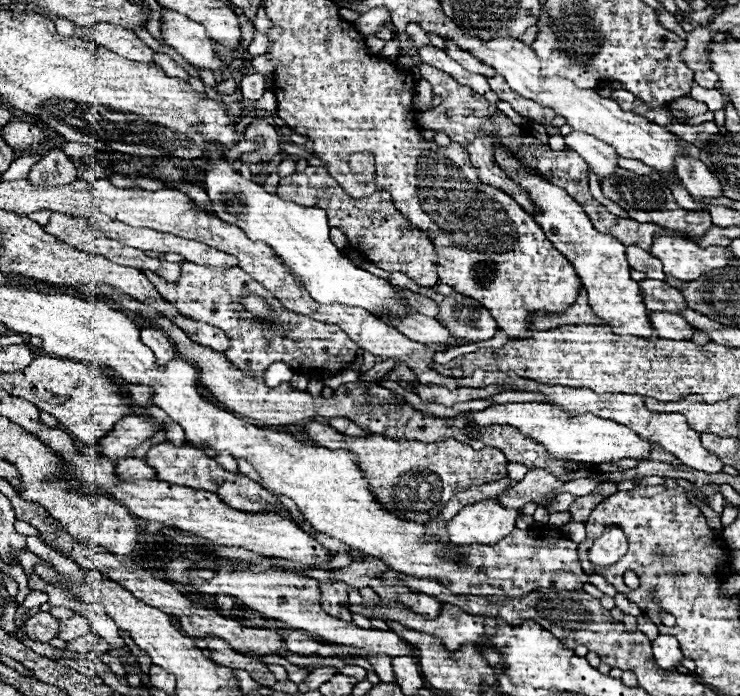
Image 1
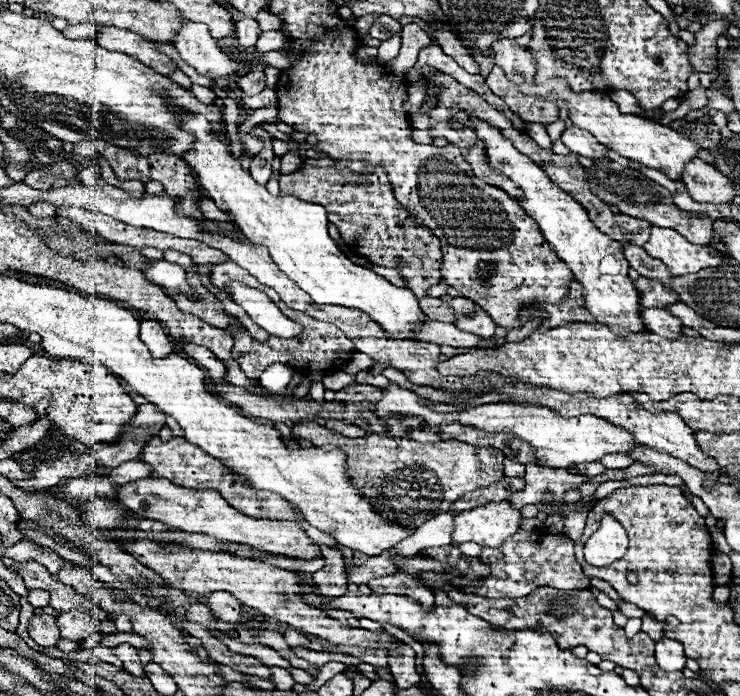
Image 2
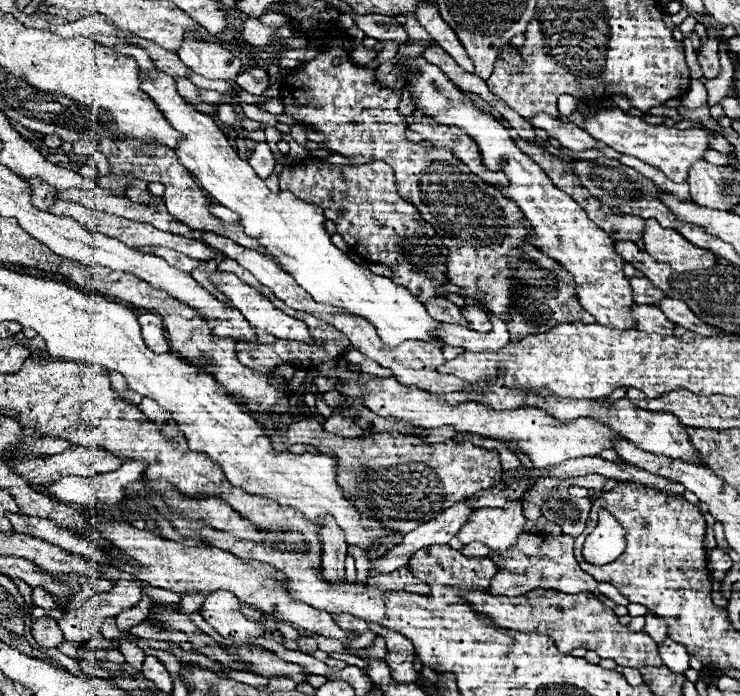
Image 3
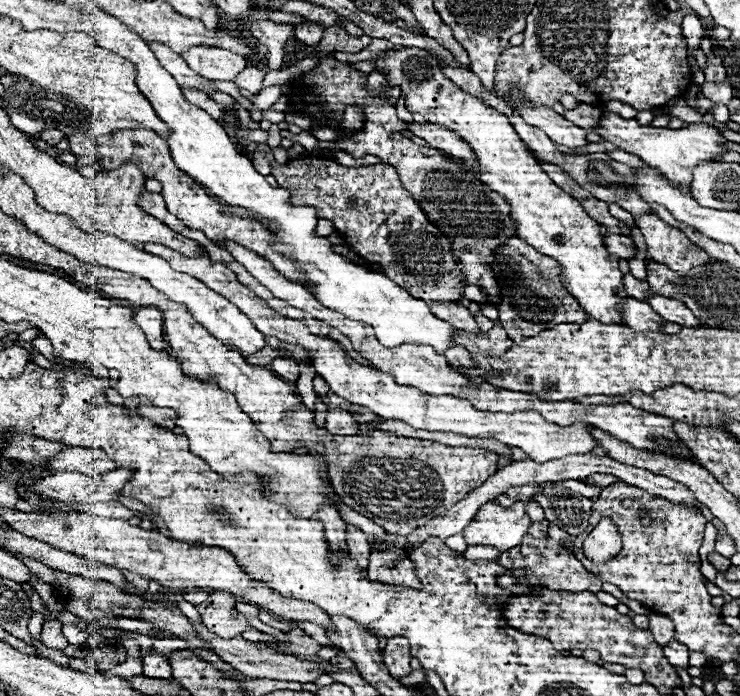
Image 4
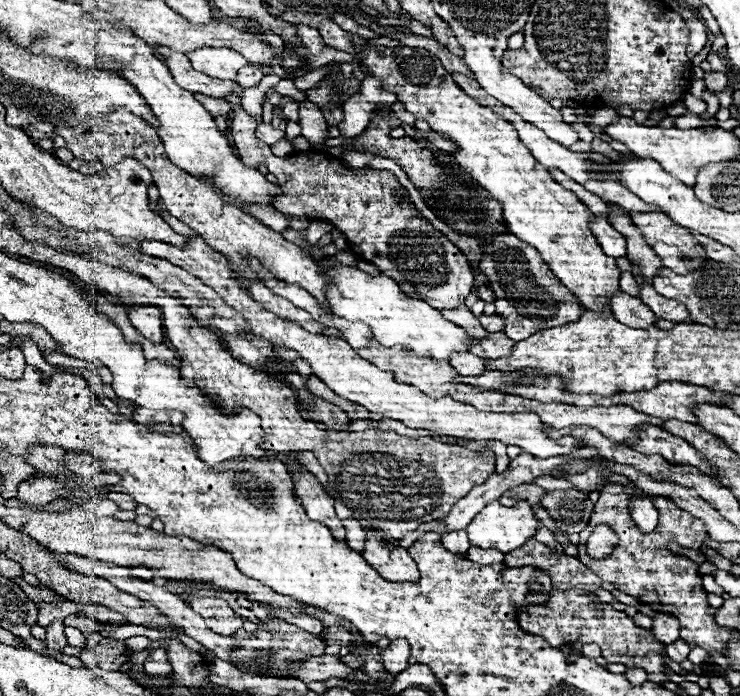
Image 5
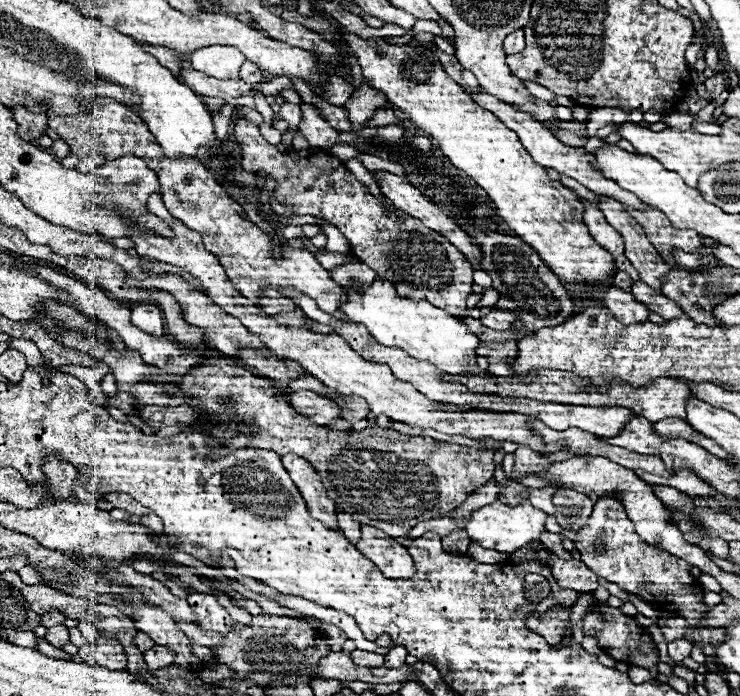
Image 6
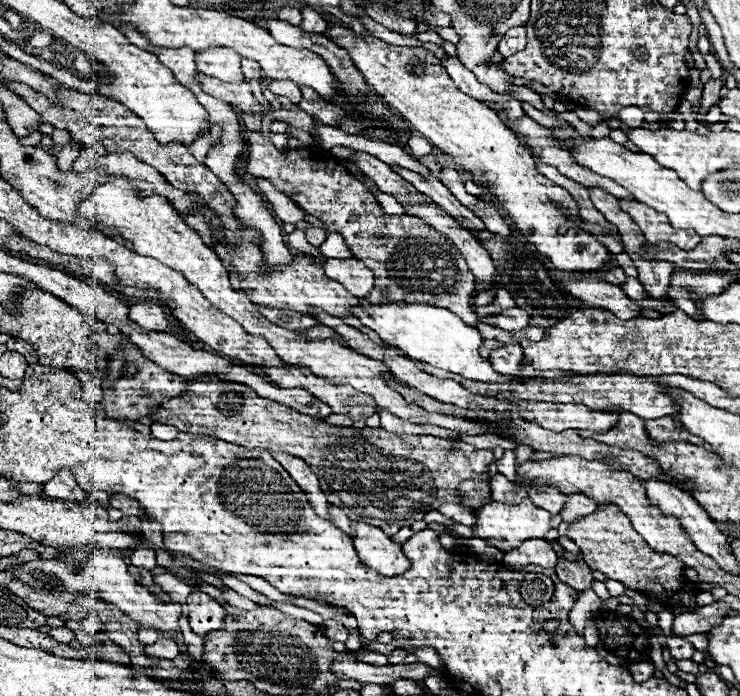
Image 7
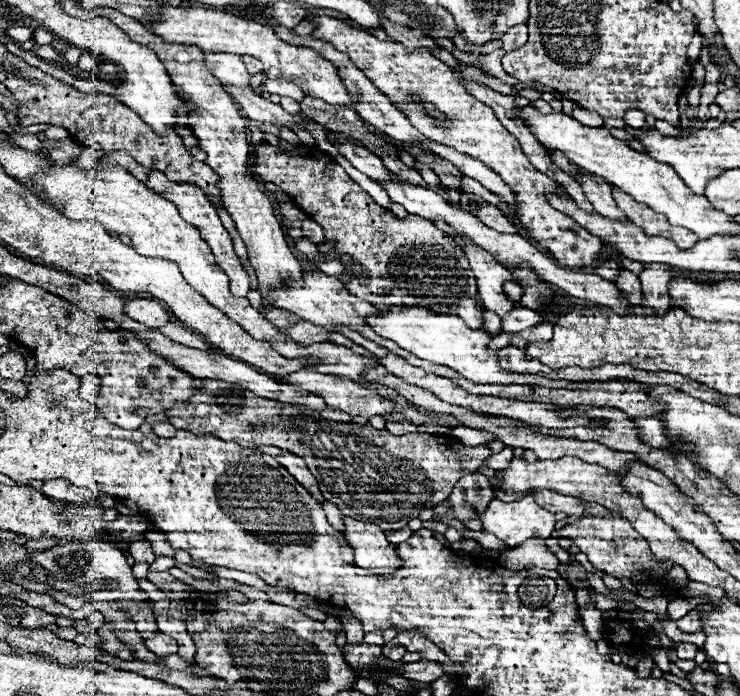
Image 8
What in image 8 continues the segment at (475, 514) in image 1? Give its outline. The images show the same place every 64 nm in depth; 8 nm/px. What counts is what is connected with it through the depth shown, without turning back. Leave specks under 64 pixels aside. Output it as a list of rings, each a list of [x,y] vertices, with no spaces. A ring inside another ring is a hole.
[[[526,494],[518,502],[492,500],[480,520],[482,532],[494,534],[510,548],[528,538],[550,538],[554,532],[554,514],[540,508],[532,494]]]

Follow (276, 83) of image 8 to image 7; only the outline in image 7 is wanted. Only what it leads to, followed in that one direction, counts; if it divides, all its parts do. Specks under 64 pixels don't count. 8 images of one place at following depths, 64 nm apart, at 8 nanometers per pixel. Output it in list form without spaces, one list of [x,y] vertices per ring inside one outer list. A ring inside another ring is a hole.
[[[272,80],[268,90],[276,95],[287,97],[294,104],[298,104],[303,97],[299,86],[291,80]]]

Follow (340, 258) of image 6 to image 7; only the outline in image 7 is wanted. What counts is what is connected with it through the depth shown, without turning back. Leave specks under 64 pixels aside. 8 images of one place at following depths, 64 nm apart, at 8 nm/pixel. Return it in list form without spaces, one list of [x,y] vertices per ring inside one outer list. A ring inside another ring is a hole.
[[[296,229],[294,232],[289,234],[287,240],[290,247],[297,249],[304,254],[312,254],[323,261],[327,259],[320,253],[318,248],[313,247],[308,243],[305,233],[301,230]]]

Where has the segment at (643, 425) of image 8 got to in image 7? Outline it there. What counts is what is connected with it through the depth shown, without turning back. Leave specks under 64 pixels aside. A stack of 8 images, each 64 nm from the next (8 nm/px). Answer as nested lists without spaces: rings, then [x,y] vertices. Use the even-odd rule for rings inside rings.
[[[664,416],[660,420],[646,420],[646,430],[648,430],[650,438],[656,442],[690,442],[696,446],[704,446],[710,452],[716,452],[712,446],[704,444],[698,436],[684,432],[684,428],[680,428],[680,424],[676,424],[676,420],[672,420],[672,416]]]

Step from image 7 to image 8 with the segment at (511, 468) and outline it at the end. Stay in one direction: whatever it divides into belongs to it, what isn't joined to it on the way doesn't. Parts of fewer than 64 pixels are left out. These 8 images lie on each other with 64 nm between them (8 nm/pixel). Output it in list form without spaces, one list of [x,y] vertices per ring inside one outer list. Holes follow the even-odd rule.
[[[505,446],[501,452],[490,456],[483,465],[494,470],[505,470],[509,467],[513,457],[512,448]]]

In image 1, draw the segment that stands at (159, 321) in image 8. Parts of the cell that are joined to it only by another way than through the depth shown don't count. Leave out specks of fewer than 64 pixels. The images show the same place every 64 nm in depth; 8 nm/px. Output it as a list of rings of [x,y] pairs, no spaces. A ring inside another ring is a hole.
[[[144,328],[142,330],[142,342],[154,352],[154,356],[158,360],[156,364],[160,364],[160,366],[164,366],[164,364],[168,364],[168,360],[176,358],[176,352],[174,352],[170,340],[158,328]]]

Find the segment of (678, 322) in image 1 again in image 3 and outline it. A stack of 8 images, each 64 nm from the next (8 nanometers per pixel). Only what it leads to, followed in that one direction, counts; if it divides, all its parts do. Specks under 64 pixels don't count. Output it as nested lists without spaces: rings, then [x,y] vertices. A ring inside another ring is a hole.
[[[636,304],[632,306],[632,316],[636,318],[636,328],[644,330],[644,332],[656,332],[662,336],[674,336],[674,324],[660,312],[660,308],[656,306],[644,306],[644,304]]]

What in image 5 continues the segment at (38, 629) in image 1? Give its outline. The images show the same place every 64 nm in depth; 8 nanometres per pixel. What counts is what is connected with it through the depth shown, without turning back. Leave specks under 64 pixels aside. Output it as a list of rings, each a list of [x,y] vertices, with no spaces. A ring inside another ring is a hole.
[[[60,620],[52,622],[46,626],[46,638],[44,638],[46,646],[52,648],[52,650],[62,650],[68,642],[66,642],[66,636],[64,636],[64,624]]]

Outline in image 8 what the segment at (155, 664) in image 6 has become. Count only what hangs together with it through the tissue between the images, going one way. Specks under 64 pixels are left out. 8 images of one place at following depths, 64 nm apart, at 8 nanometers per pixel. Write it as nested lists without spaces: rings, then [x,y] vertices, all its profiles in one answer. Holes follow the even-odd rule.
[[[158,632],[154,638],[146,640],[144,644],[146,644],[146,648],[148,648],[150,652],[154,652],[154,654],[158,654],[158,656],[170,656],[170,654],[176,654],[176,652],[178,652],[176,640],[170,638],[170,636],[166,636],[166,634],[162,634],[162,632]]]

